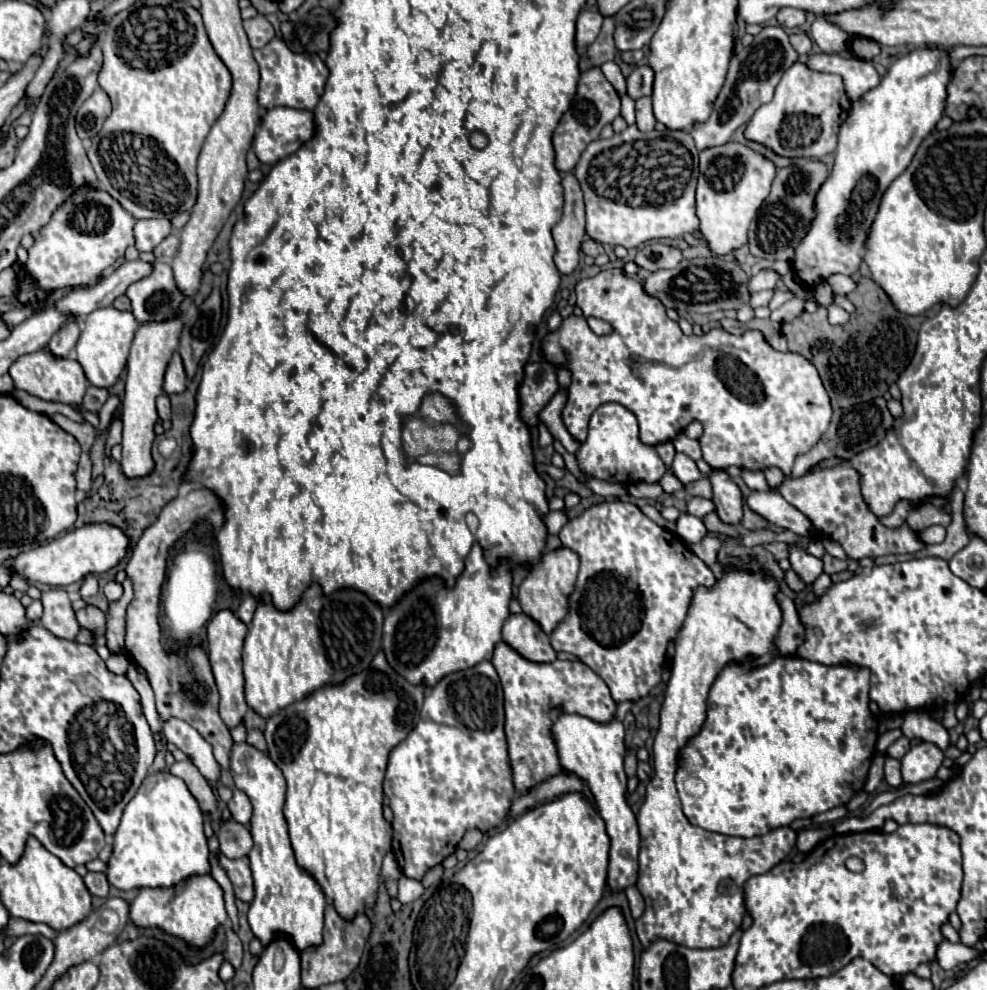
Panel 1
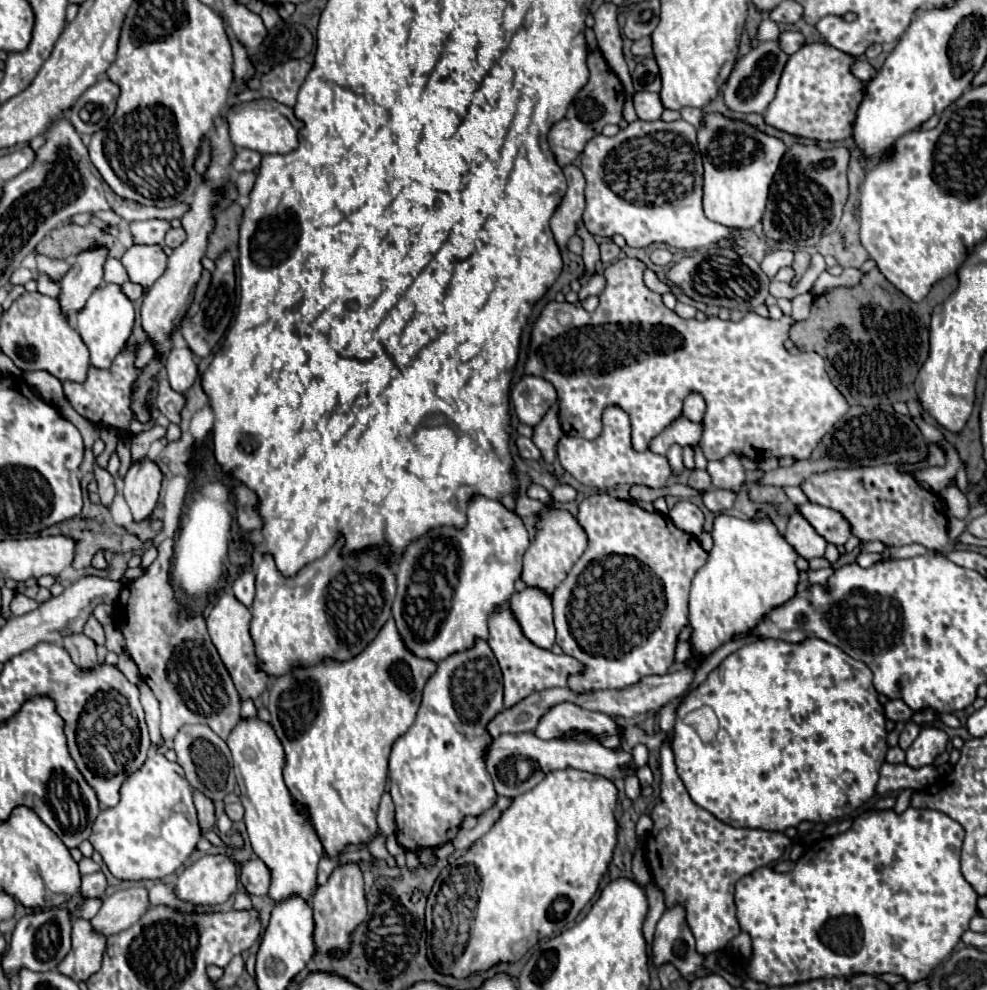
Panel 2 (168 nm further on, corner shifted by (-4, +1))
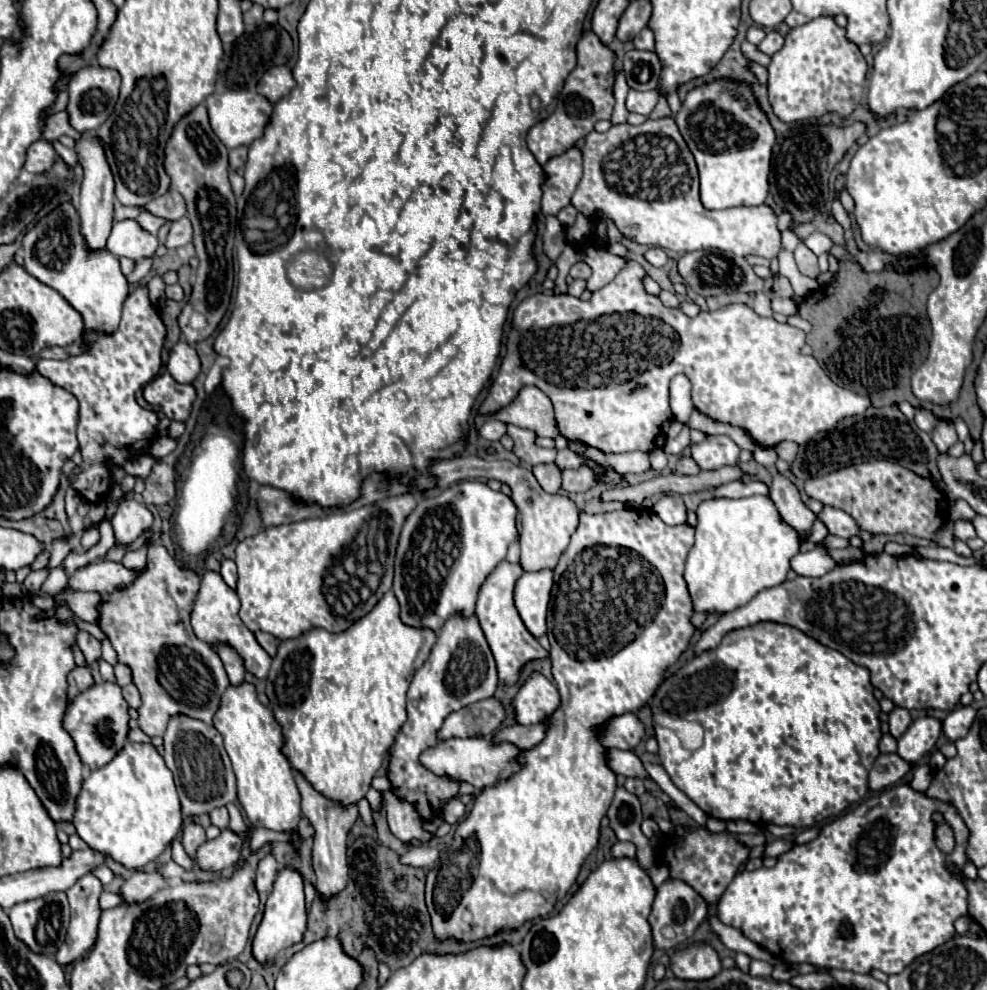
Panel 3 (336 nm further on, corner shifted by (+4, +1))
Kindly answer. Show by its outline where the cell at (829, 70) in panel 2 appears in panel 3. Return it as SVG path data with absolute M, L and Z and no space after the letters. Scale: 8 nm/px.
M819 17L807 25L799 25L785 35L785 45L771 57L769 63L769 103L773 113L783 123L817 119L825 113L839 113L841 119L847 119L863 99L863 83L867 83L867 63L859 47L845 39L845 29L837 27L833 17Z

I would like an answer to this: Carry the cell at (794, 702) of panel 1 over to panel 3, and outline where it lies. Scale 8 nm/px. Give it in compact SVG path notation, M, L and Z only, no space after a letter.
M757 623L727 633L717 649L701 653L667 677L653 695L651 707L699 721L705 727L705 743L697 751L685 749L671 729L655 727L655 735L663 769L709 817L805 829L837 817L869 791L867 773L879 757L881 739L881 709L873 697L869 671L795 627Z

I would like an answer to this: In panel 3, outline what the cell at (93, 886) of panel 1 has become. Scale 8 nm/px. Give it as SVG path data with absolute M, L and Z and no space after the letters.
M87 873L71 889L67 889L67 899L71 905L71 923L67 929L67 939L55 955L59 965L69 965L77 959L83 959L87 951L97 941L97 923L99 923L99 893L101 881Z

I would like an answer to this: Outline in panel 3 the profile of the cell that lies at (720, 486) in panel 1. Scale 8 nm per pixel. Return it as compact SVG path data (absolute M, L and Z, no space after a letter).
M711 435L699 445L691 445L691 455L703 471L721 469L725 465L737 465L739 453L741 449L737 447L737 443L725 435Z

